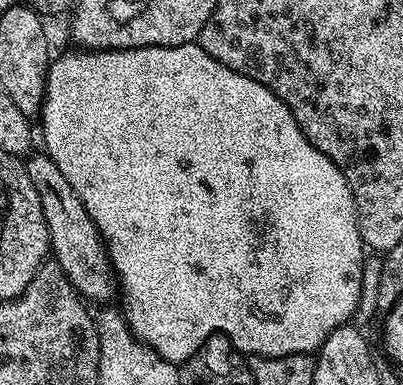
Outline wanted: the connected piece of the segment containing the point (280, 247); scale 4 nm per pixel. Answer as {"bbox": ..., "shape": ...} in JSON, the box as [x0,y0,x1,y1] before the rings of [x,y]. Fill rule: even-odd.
{"bbox":[40,42,364,366],"shape":[[[196,42],[181,44],[175,48],[148,46],[147,48],[70,51],[74,52],[66,52],[63,56],[55,55],[50,61],[50,68],[46,71],[46,93],[42,98],[42,111],[40,113],[42,140],[46,143],[44,151],[47,156],[52,158],[52,162],[56,162],[56,166],[60,166],[60,174],[64,174],[64,178],[68,178],[68,186],[72,186],[72,190],[76,190],[80,202],[84,202],[84,210],[88,210],[96,230],[102,236],[102,243],[105,244],[106,252],[110,256],[110,265],[114,267],[114,275],[120,285],[120,300],[122,296],[120,308],[126,319],[126,327],[129,328],[135,340],[142,341],[147,348],[157,350],[160,358],[164,358],[169,364],[177,366],[183,364],[189,356],[196,355],[200,346],[209,341],[206,339],[216,335],[217,332],[223,332],[230,339],[229,347],[233,351],[241,352],[247,357],[283,356],[284,354],[304,354],[305,352],[314,354],[324,342],[324,338],[328,338],[328,334],[332,334],[332,330],[336,330],[341,324],[351,323],[352,317],[350,315],[357,310],[358,303],[362,300],[362,252],[364,253],[352,190],[348,190],[348,182],[344,178],[344,174],[340,174],[338,167],[327,156],[320,154],[320,150],[316,150],[316,146],[312,146],[306,141],[306,136],[300,130],[296,118],[292,118],[288,106],[275,92],[268,90],[268,86],[216,62],[216,58],[209,56]]]}

